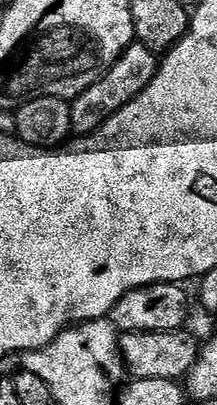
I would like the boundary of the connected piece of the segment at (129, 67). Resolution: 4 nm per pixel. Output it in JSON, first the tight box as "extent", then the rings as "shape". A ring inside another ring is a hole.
{"extent":[71,42,158,137],"shape":[[[133,42],[91,86],[82,90],[82,94],[78,94],[75,100],[71,101],[71,131],[77,137],[89,136],[90,133],[97,132],[111,116],[118,114],[118,110],[122,110],[122,106],[126,106],[134,98],[138,98],[138,94],[142,94],[142,90],[146,90],[146,86],[154,78],[157,67],[158,56],[145,46]]]}

